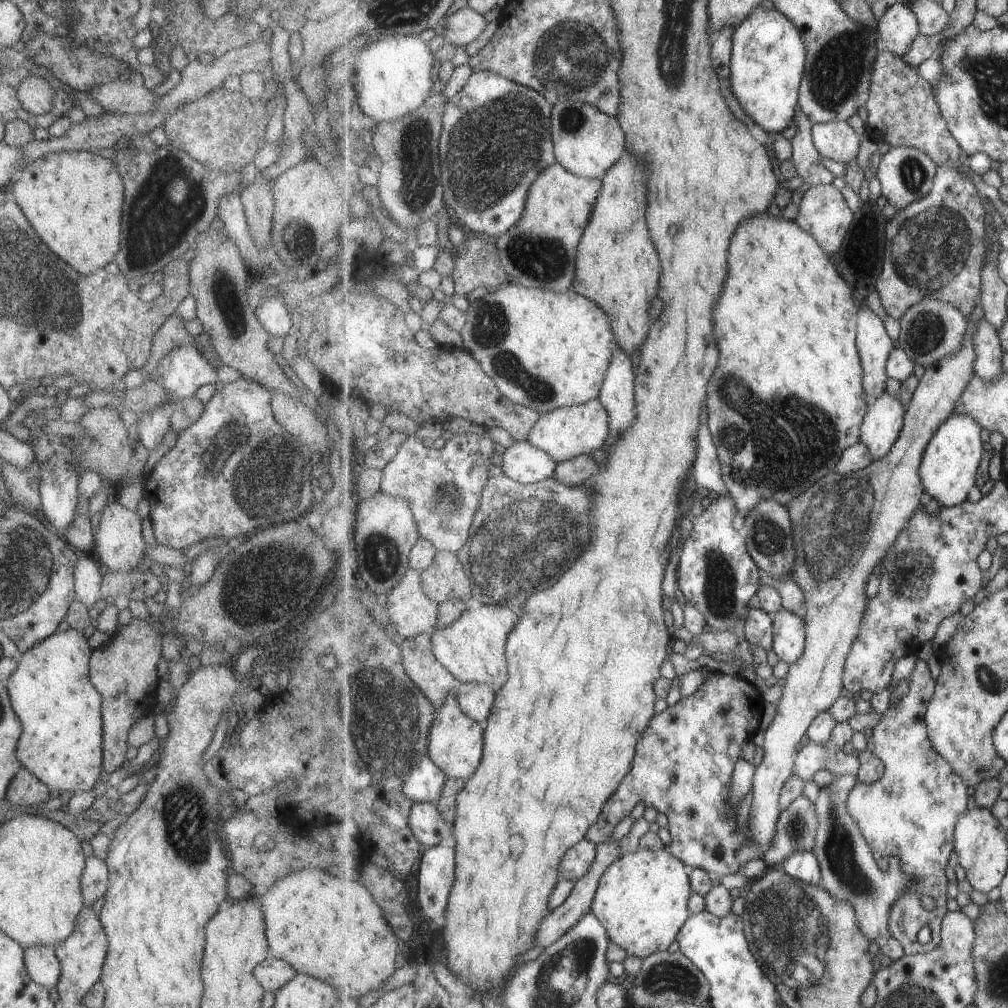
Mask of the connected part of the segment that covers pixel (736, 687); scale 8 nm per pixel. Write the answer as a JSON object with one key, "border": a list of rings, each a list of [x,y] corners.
{"border":[[[710,672],[706,681],[691,695],[687,698],[681,698],[675,705],[669,706],[667,710],[657,714],[653,720],[649,723],[648,729],[644,732],[644,737],[641,738],[640,744],[636,748],[636,760],[634,761],[633,768],[629,772],[628,776],[624,778],[624,781],[620,784],[620,788],[616,790],[616,793],[605,803],[604,809],[601,811],[600,817],[597,822],[593,824],[593,830],[589,829],[586,834],[586,838],[591,842],[597,844],[604,843],[611,838],[613,830],[617,828],[617,824],[625,818],[625,816],[631,815],[631,810],[637,806],[638,802],[644,802],[646,806],[653,806],[657,812],[661,812],[666,816],[667,829],[670,835],[669,843],[665,844],[663,849],[667,849],[668,852],[679,857],[690,869],[695,867],[701,867],[702,869],[708,870],[711,874],[711,882],[713,886],[720,885],[719,878],[722,874],[735,874],[739,872],[739,868],[749,862],[749,860],[755,860],[762,856],[762,846],[757,842],[750,841],[747,833],[738,833],[737,826],[737,807],[732,811],[728,809],[728,803],[732,798],[732,782],[734,780],[734,774],[736,770],[736,764],[741,758],[741,750],[743,750],[743,744],[752,740],[753,736],[759,728],[761,728],[761,720],[763,720],[763,710],[765,710],[765,700],[761,695],[761,690],[751,683],[743,676],[738,674],[726,675],[720,672]]]}

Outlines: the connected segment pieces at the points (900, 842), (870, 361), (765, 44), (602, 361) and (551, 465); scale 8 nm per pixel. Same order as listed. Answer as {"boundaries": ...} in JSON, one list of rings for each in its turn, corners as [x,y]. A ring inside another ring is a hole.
{"boundaries":[[[[918,659],[913,670],[910,691],[906,695],[904,694],[899,704],[892,705],[883,715],[881,722],[873,728],[867,743],[867,750],[873,752],[886,764],[884,777],[870,785],[858,782],[851,789],[847,799],[847,808],[858,822],[881,870],[887,872],[896,865],[905,874],[911,875],[916,880],[912,892],[897,900],[890,912],[892,935],[902,942],[902,947],[907,955],[928,953],[941,944],[942,924],[948,913],[949,880],[947,880],[945,868],[949,864],[949,856],[953,854],[953,850],[956,850],[957,823],[967,810],[969,796],[974,794],[964,778],[954,771],[952,764],[945,760],[945,757],[931,742],[926,714],[933,695],[937,692],[937,681],[933,680],[933,676],[931,676],[929,664],[925,660]],[[925,924],[931,928],[931,939],[925,944],[919,944],[917,934]]],[[[867,306],[859,309],[857,324],[857,346],[864,368],[864,389],[869,400],[874,401],[886,391],[888,360],[895,342],[887,334],[883,320]]],[[[759,5],[752,10],[745,20],[736,27],[733,37],[730,86],[743,110],[765,132],[781,134],[786,126],[793,124],[793,119],[800,106],[800,86],[804,81],[808,52],[801,36],[800,28],[779,9],[767,9]]],[[[508,281],[474,301],[467,309],[467,322],[461,332],[463,347],[478,360],[510,401],[545,414],[561,407],[584,405],[600,396],[612,365],[616,334],[609,315],[593,299],[573,288],[556,293]]],[[[516,441],[501,451],[503,474],[523,485],[553,476],[558,467],[558,462],[547,451],[529,441]]]]}

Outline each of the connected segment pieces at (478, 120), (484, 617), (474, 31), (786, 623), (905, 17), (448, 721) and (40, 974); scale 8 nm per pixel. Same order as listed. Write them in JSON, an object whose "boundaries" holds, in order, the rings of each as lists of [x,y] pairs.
{"boundaries":[[[[472,72],[465,86],[449,98],[440,136],[441,178],[446,208],[471,233],[483,233],[494,241],[520,221],[531,185],[556,160],[551,133],[553,104],[535,89],[490,73]]],[[[482,605],[469,609],[455,624],[448,628],[434,630],[433,646],[435,656],[462,683],[485,683],[499,690],[509,678],[508,636],[517,626],[519,613],[509,607]]],[[[466,6],[446,18],[445,43],[457,46],[471,44],[487,26],[487,20],[479,11]]],[[[783,607],[774,617],[774,646],[778,658],[789,666],[796,663],[806,649],[808,628],[805,619]]],[[[907,2],[891,5],[880,18],[877,29],[882,44],[902,57],[921,34],[917,13]]],[[[450,696],[443,708],[436,714],[436,720],[432,726],[432,732],[428,738],[428,750],[435,764],[445,771],[448,777],[456,779],[471,778],[481,764],[483,758],[485,728],[475,722],[463,710],[457,696]]],[[[29,945],[22,949],[23,964],[33,982],[47,990],[56,985],[60,964],[53,945]]]]}

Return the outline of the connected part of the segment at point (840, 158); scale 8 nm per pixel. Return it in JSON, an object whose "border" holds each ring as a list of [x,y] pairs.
{"border":[[[846,121],[814,123],[814,141],[823,157],[849,166],[852,160],[861,158],[863,138]]]}

